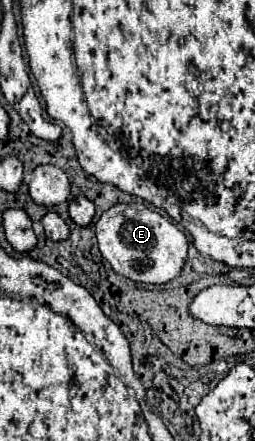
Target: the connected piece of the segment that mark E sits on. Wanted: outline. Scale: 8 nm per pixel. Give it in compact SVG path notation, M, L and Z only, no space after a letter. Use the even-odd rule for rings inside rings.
M143 203L113 205L95 223L95 235L99 251L109 261L113 271L135 283L167 283L179 277L187 259L185 233L179 231L177 225L163 217L159 211L153 211Z

